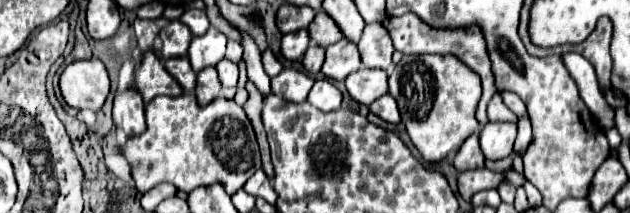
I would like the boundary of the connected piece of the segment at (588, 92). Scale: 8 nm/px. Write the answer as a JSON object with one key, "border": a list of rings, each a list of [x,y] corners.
{"border":[[[564,54],[562,60],[566,62],[566,68],[570,70],[570,74],[576,78],[580,96],[586,102],[586,106],[590,108],[590,112],[598,118],[600,126],[604,130],[614,128],[614,110],[608,106],[608,102],[604,98],[604,92],[598,84],[594,66],[590,66],[590,62],[586,62],[578,54]]]}

